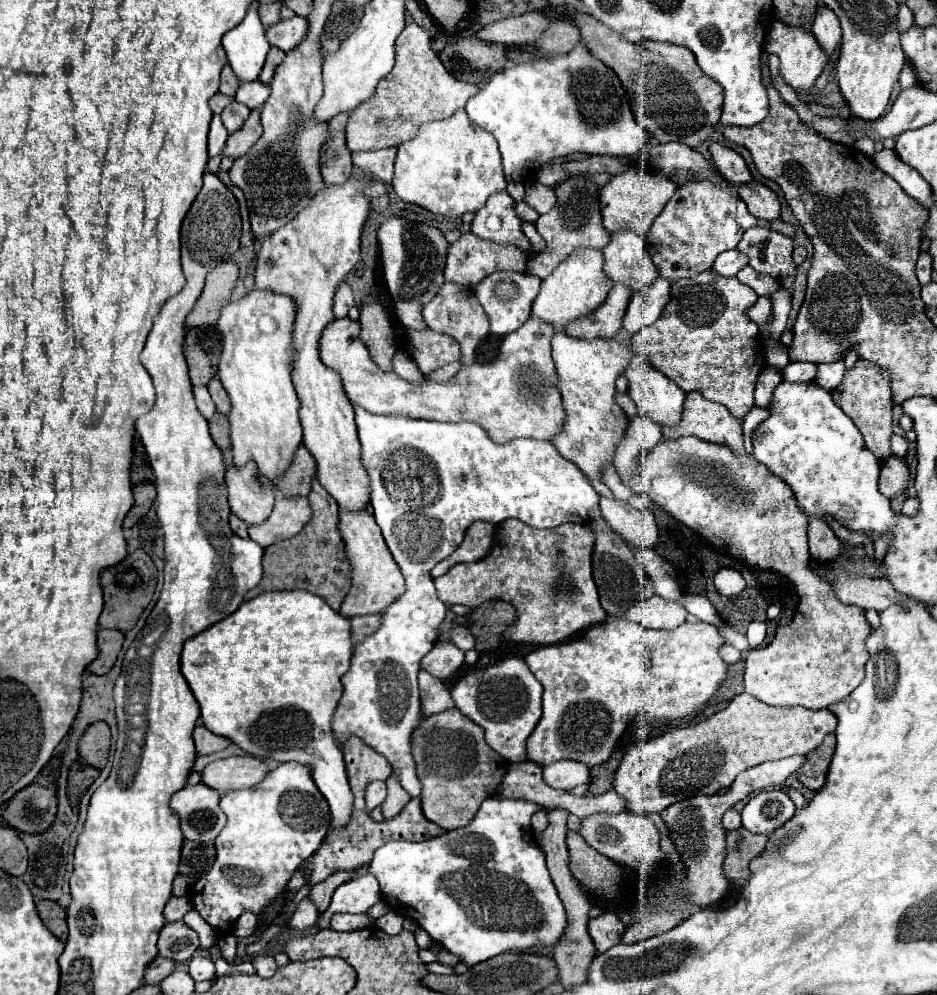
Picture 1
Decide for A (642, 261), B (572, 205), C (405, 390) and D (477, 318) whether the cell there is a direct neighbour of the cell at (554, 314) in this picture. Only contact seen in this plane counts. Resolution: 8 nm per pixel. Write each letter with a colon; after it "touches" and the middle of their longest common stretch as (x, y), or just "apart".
A: touches (603, 267)
B: touches (569, 255)
C: touches (544, 321)
D: apart

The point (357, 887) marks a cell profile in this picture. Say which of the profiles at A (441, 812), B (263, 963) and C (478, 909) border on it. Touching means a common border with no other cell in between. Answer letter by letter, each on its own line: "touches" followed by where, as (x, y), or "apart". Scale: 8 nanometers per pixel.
A: apart
B: apart
C: touches (377, 882)

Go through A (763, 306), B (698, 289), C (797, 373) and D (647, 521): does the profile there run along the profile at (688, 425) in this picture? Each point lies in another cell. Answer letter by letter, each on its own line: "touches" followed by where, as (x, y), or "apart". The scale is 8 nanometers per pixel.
A: apart
B: touches (716, 402)
C: apart
D: apart

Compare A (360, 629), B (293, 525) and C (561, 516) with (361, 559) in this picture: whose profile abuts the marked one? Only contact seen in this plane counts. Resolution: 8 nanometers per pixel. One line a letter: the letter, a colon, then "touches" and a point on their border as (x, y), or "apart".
A: touches (364, 614)
B: apart
C: touches (393, 559)

